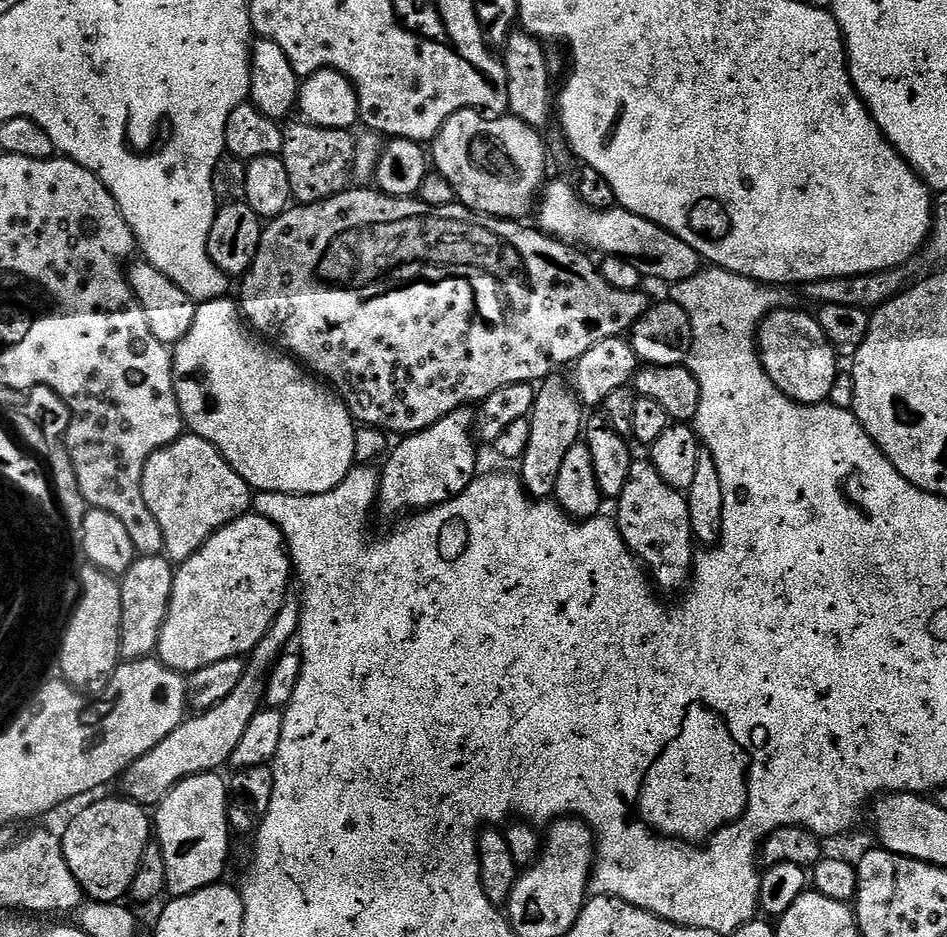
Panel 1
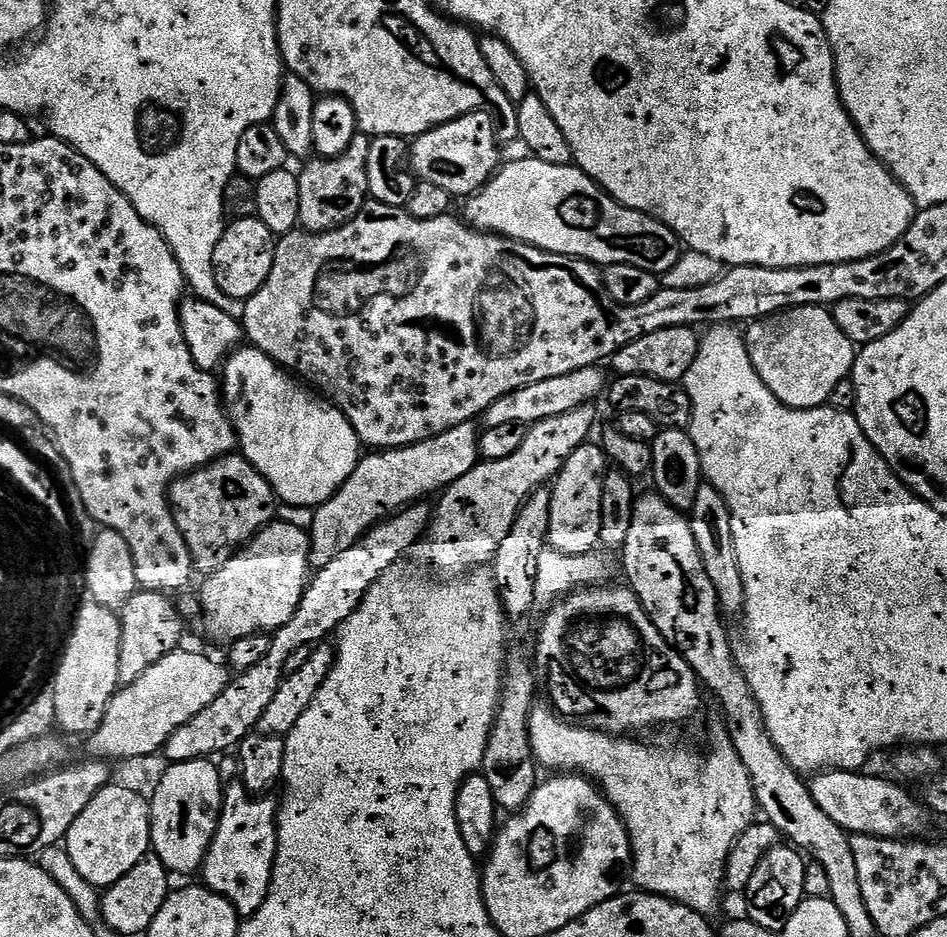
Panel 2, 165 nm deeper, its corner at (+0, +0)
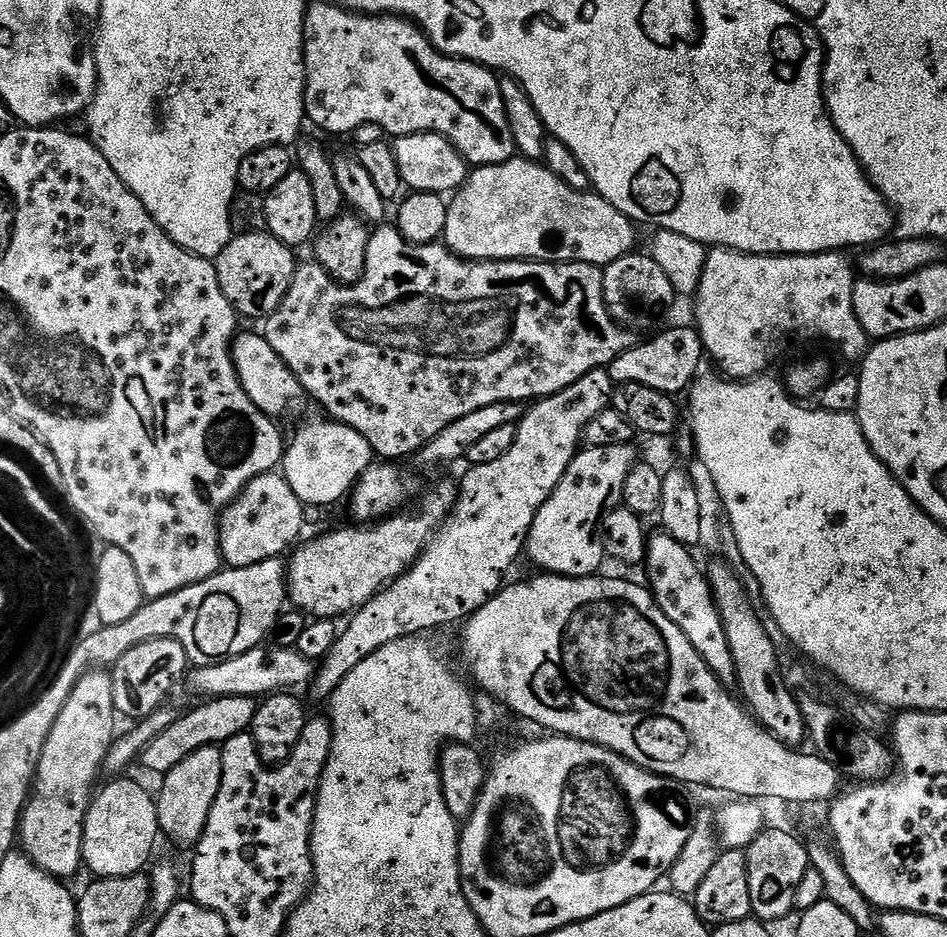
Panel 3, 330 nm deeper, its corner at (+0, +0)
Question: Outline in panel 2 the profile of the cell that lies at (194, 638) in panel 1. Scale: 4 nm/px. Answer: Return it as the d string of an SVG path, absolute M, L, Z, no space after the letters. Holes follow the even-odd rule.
M277 519L234 553L200 588L208 628L220 640L233 642L256 633L271 634L294 618L310 583L309 533Z

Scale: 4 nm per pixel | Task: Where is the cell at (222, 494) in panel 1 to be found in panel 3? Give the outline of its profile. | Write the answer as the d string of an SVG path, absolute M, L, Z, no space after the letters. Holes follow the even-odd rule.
M273 470L254 478L220 514L221 561L227 567L241 568L283 557L283 552L287 553L301 539L300 531L305 531L304 507L294 490L290 490L287 478L279 471Z

